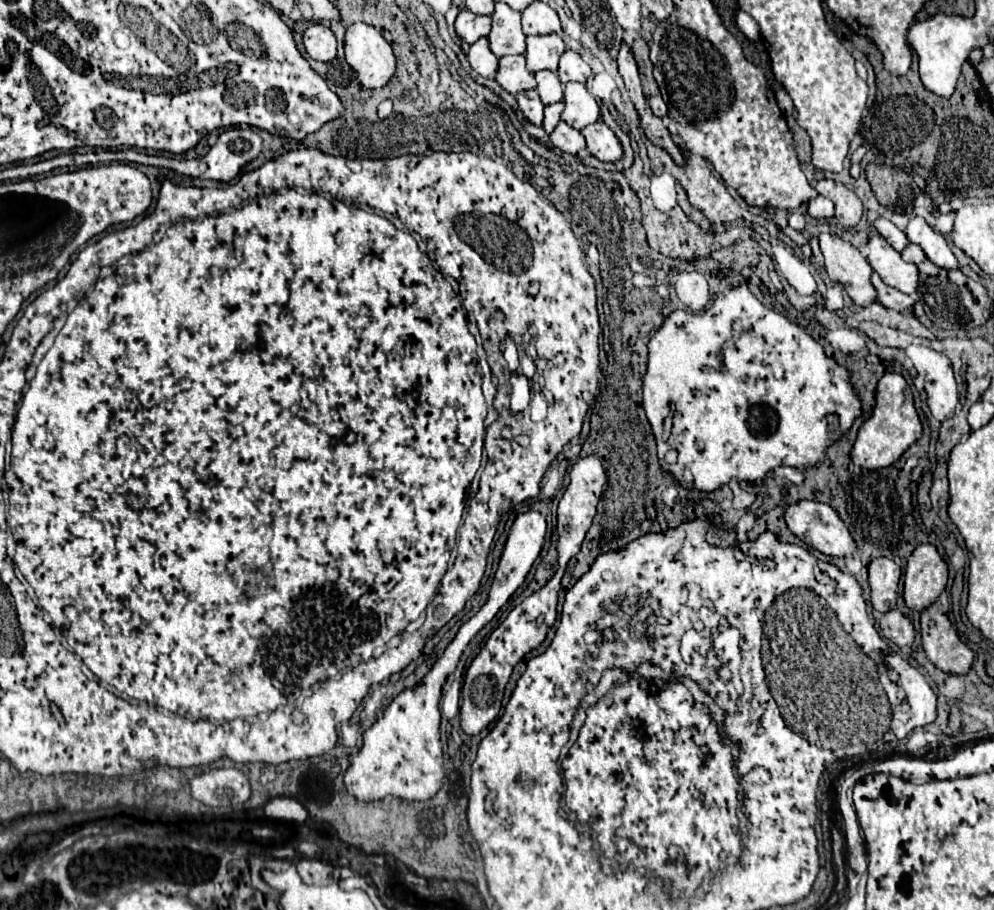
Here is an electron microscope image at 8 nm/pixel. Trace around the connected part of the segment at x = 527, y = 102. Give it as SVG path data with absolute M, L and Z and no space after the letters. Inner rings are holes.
M524 90L524 92L518 92L516 94L516 100L518 100L518 106L520 110L524 112L524 116L536 124L536 126L542 126L542 118L544 118L544 104L538 96L536 90Z

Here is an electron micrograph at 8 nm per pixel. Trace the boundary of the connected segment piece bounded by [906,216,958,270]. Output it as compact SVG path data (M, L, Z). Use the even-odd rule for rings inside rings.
M914 216L908 222L906 236L910 242L918 244L924 250L924 254L930 258L930 262L934 262L936 266L946 268L946 270L958 268L958 260L952 254L952 250L948 248L946 238L940 232L936 232L934 228L930 228L922 216Z

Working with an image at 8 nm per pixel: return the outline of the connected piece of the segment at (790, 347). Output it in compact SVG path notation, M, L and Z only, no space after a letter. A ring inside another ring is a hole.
M746 284L734 286L730 290L718 292L714 298L714 304L704 310L702 314L692 314L686 310L674 310L672 314L666 316L666 320L662 322L660 330L650 338L648 342L648 370L642 382L644 388L644 400L642 400L642 408L648 416L648 422L652 426L652 432L656 439L656 448L660 466L664 472L672 474L678 482L682 480L682 470L688 466L692 470L694 476L694 486L700 492L714 492L726 484L730 484L730 480L738 480L738 482L750 482L750 484L758 484L766 478L768 472L772 472L778 466L792 466L798 470L806 470L810 466L818 466L820 460L826 458L826 450L840 438L844 436L856 418L862 416L862 402L860 396L852 384L852 374L840 366L834 358L828 358L824 354L824 348L798 324L790 322L786 316L782 316L780 312L774 312L772 308L766 308L750 290ZM676 404L676 414L674 418L678 420L678 462L668 464L665 462L665 454L669 449L666 442L662 441L663 424L665 418L670 414L670 405Z

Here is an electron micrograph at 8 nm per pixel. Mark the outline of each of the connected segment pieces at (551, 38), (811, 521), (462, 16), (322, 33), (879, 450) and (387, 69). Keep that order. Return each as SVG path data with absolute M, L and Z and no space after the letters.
M548 34L548 36L528 36L526 38L526 60L528 70L550 70L556 72L560 56L566 52L566 42L560 34Z
M802 500L786 510L786 524L794 536L798 536L802 542L806 542L808 546L816 548L818 552L822 552L826 556L844 558L844 556L852 556L856 552L856 542L850 536L846 524L840 520L838 512L828 504Z
M462 10L456 18L456 32L464 42L474 44L482 36L488 36L490 24L492 24L490 16L478 16L472 14L470 10Z
M312 24L304 32L304 46L310 54L310 58L320 62L332 62L336 58L336 36L334 32L324 24Z
M888 372L880 378L876 388L876 408L872 418L868 418L862 428L858 430L858 438L852 448L852 462L868 468L868 470L880 470L886 466L892 466L914 442L918 442L922 436L922 422L918 418L912 388L904 380L904 376L896 372Z
M356 22L346 30L346 62L358 72L362 88L382 88L396 70L392 46L384 36L364 22Z

